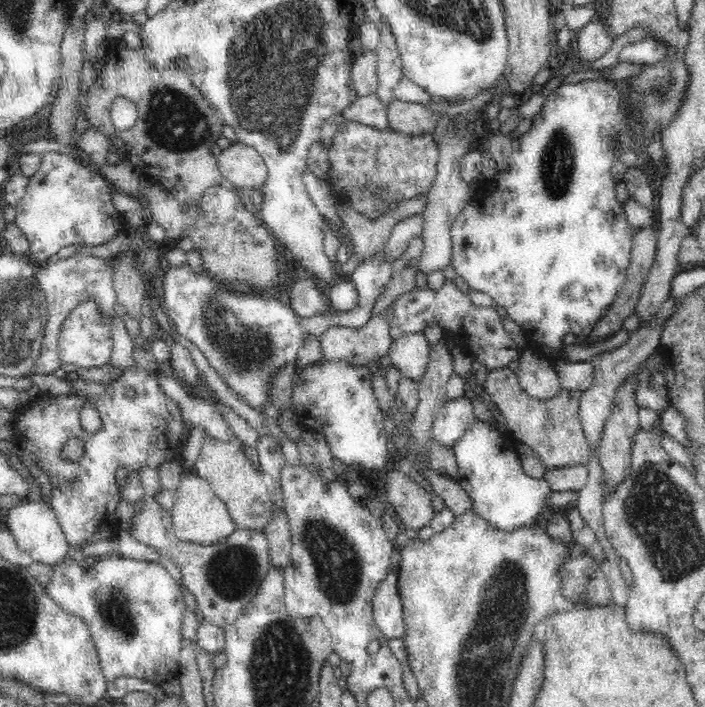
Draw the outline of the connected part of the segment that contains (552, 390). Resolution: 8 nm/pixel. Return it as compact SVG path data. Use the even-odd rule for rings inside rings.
M524 350L518 370L518 381L522 391L538 400L548 400L563 389L556 370L543 358L544 355Z

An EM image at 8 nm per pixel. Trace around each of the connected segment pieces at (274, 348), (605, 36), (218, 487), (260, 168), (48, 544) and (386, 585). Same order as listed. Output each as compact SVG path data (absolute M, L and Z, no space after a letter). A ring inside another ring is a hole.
M378 252L359 262L349 277L349 280L355 285L359 297L359 302L353 310L337 312L330 309L322 312L322 314L316 314L316 316L301 318L275 294L262 295L224 289L222 284L219 284L208 271L194 272L186 261L178 266L170 266L164 276L164 308L166 308L168 319L174 323L176 333L196 345L196 348L204 354L217 374L224 376L226 384L238 394L240 400L260 412L270 402L270 399L268 399L268 396L270 396L268 382L270 382L272 374L276 374L278 370L284 369L288 364L295 365L300 348L308 336L313 335L315 338L321 338L333 327L358 329L371 320L374 303L377 302L378 296L382 294L386 284L394 275L392 274L393 262L394 259L388 261L382 253Z
M594 19L576 33L581 63L596 62L612 45L612 37L600 19Z
M207 435L191 470L210 483L214 494L227 506L230 518L236 526L258 532L266 528L272 516L269 480L252 466L252 462L238 448L237 442L220 441Z
M233 143L217 156L217 165L226 184L251 190L264 186L268 176L265 160L250 145Z
M24 499L18 502L16 508L7 511L6 523L18 546L23 552L28 553L34 562L46 564L53 568L70 552L67 538L57 521L53 508L48 503L40 504L40 502L30 502L28 499Z
M389 570L376 587L373 596L373 617L378 630L386 638L403 638L405 633L398 574Z

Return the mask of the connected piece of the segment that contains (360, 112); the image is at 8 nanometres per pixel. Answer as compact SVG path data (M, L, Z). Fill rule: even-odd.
M376 94L358 97L352 101L341 114L345 120L365 124L381 130L389 128L387 107L384 106Z

